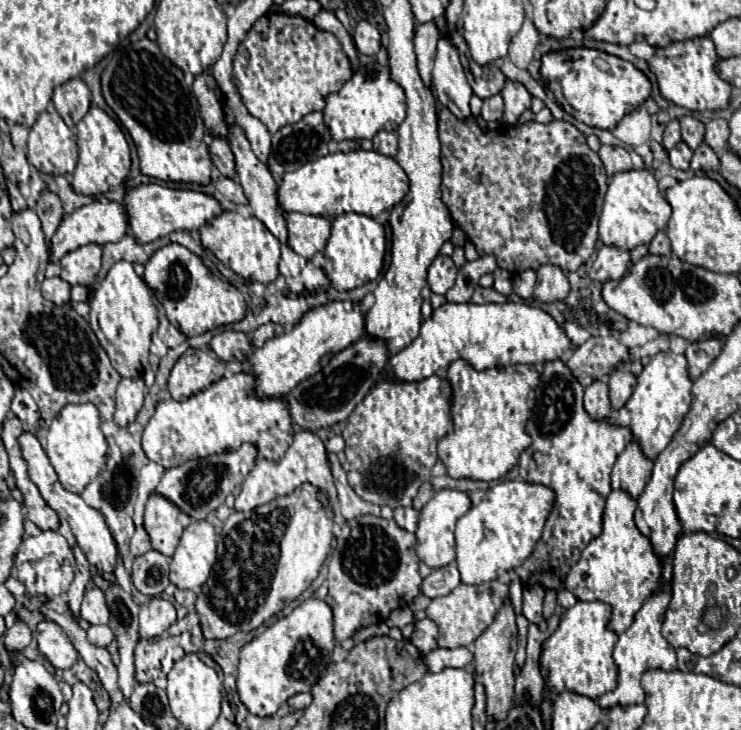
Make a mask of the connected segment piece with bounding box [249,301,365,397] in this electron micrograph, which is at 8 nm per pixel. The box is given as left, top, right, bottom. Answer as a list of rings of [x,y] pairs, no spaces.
[[[331,301],[309,309],[289,333],[273,337],[263,347],[255,349],[253,357],[249,359],[249,369],[257,375],[255,393],[261,397],[287,395],[297,383],[313,373],[319,373],[333,355],[357,343],[363,335],[365,313],[361,311],[359,301]]]

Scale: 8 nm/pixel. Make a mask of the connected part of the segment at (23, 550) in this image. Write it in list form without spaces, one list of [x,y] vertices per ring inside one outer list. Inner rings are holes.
[[[41,531],[37,537],[23,539],[17,555],[15,555],[15,567],[17,567],[17,579],[23,581],[27,593],[41,595],[41,597],[57,597],[67,593],[73,573],[75,573],[75,557],[73,549],[67,543],[67,539],[57,533],[58,531]]]

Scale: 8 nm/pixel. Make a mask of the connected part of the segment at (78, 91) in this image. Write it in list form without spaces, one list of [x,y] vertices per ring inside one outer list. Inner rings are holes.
[[[71,79],[55,89],[53,103],[63,121],[75,131],[75,125],[85,117],[91,107],[91,91],[81,79]]]

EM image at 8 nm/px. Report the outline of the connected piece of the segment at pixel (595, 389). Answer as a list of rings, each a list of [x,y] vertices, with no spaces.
[[[593,381],[585,389],[585,409],[593,419],[607,419],[611,417],[611,403],[609,403],[609,385],[605,381]]]

